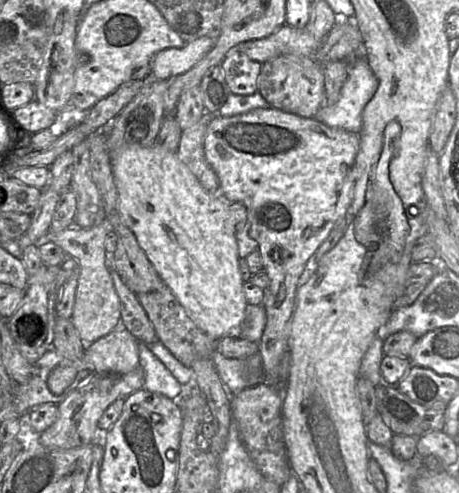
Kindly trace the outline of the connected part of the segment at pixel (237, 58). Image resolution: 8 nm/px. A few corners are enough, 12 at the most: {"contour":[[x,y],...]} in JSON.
{"contour":[[237,47],[220,63],[233,94],[258,91],[262,64]]}

